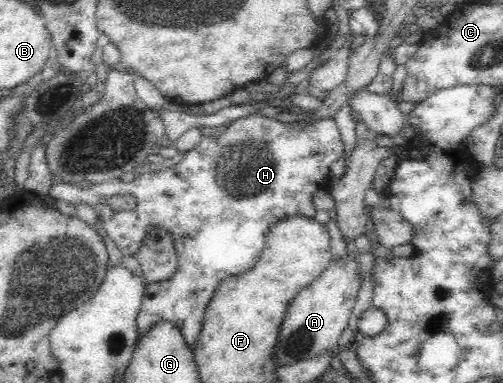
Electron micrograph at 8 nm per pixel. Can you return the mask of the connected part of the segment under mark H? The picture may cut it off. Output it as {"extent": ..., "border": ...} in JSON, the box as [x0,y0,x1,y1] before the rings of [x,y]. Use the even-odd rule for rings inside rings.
{"extent":[48,115,343,349],"border":[[[247,115],[243,118],[238,118],[237,120],[231,121],[231,124],[227,126],[227,130],[223,132],[220,136],[202,136],[200,142],[189,151],[185,151],[185,155],[179,164],[174,168],[169,168],[168,170],[163,170],[159,173],[145,173],[143,176],[138,176],[137,180],[133,182],[122,182],[122,180],[111,180],[111,182],[103,184],[95,184],[89,186],[89,188],[84,188],[82,186],[76,186],[75,184],[59,184],[55,183],[53,188],[48,191],[48,195],[53,197],[53,200],[63,201],[63,203],[68,203],[74,206],[86,206],[88,205],[95,211],[98,218],[103,223],[105,232],[113,240],[113,243],[117,245],[117,248],[123,253],[124,256],[135,256],[142,246],[142,241],[144,240],[146,231],[151,226],[162,226],[167,228],[173,241],[175,241],[175,249],[177,249],[178,255],[178,267],[173,273],[171,278],[166,281],[159,280],[158,283],[145,283],[143,287],[143,298],[141,298],[141,305],[139,313],[136,317],[137,326],[137,340],[135,340],[135,346],[140,342],[143,335],[146,335],[147,331],[150,331],[151,327],[157,326],[157,324],[173,324],[175,327],[179,327],[179,331],[183,333],[183,339],[185,339],[185,345],[189,349],[194,349],[195,343],[198,342],[200,332],[203,327],[203,320],[207,314],[207,308],[209,308],[210,300],[213,298],[215,291],[218,289],[219,283],[229,276],[235,276],[236,274],[241,274],[246,270],[249,270],[261,257],[263,250],[265,248],[266,239],[269,233],[269,227],[271,224],[277,223],[280,219],[286,218],[287,216],[313,216],[316,215],[316,209],[314,204],[312,204],[312,195],[314,192],[318,191],[329,191],[329,187],[326,185],[326,178],[330,174],[330,166],[335,163],[343,156],[343,143],[341,142],[341,135],[339,135],[339,129],[335,125],[335,118],[328,118],[318,121],[313,121],[310,125],[307,125],[304,129],[297,129],[293,125],[287,125],[285,122],[280,122],[279,120],[273,119],[269,116],[259,116],[259,115]],[[129,194],[137,199],[137,208],[131,210],[131,212],[116,212],[110,205],[107,204],[107,199],[116,196]]]}

